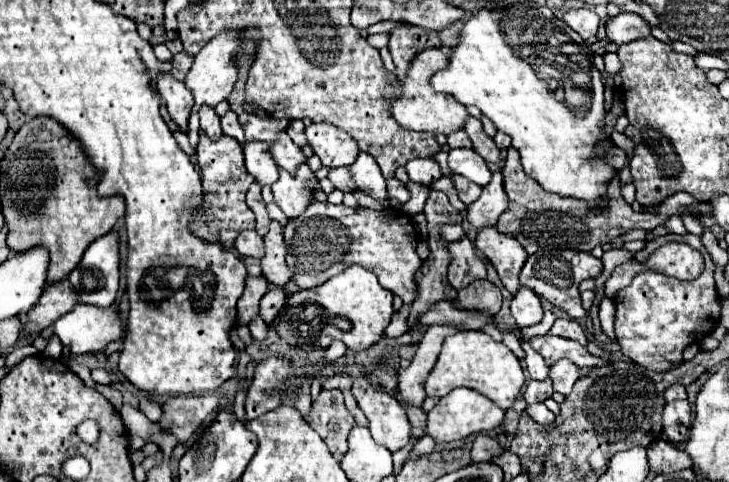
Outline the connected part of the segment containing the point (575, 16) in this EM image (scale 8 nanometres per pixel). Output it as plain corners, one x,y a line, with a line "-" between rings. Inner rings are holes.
574,6
574,8
566,8
564,14
562,14
562,20
572,28
576,30
584,40
596,36
596,30
600,26
600,16
586,8
586,6

